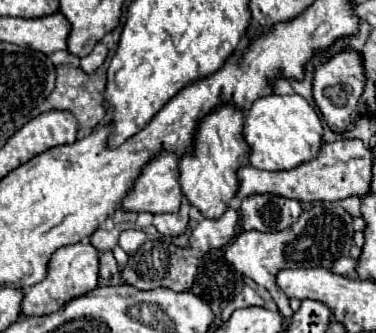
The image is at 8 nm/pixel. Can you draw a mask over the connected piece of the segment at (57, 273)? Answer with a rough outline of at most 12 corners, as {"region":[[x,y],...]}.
{"region":[[59,248],[25,290],[23,316],[57,312],[97,288],[97,250]]}

